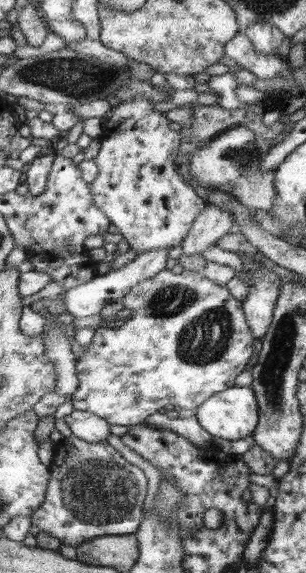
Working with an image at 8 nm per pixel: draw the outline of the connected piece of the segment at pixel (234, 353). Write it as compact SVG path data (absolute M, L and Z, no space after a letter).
M164 268L161 272L157 272L155 276L133 286L122 302L126 308L132 310L132 314L129 318L124 319L125 323L120 328L100 327L96 330L93 341L87 346L85 353L81 355L81 359L76 364L80 384L77 392L69 399L73 409L92 412L106 419L110 424L135 426L144 423L146 418L153 414L165 412L167 406L173 406L174 410L181 412L194 412L209 398L214 397L215 394L223 393L223 390L235 387L235 378L245 370L245 366L249 364L249 360L251 360L251 356L255 352L253 335L251 335L249 320L246 319L246 313L242 309L242 302L235 299L226 286L215 284L212 280L205 278L200 271L184 270L180 274L175 274L171 270Z

